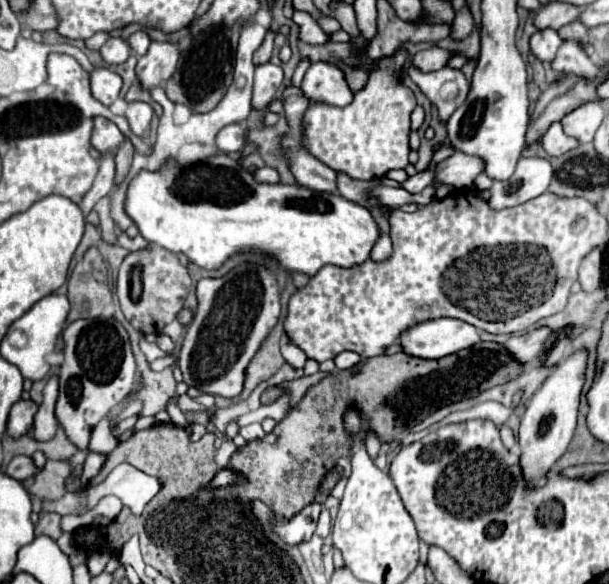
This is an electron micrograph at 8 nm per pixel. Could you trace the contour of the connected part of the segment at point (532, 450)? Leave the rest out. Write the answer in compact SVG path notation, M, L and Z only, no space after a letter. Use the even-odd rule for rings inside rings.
M574 352L572 356L568 356L564 362L556 364L554 372L546 378L546 382L542 384L542 388L532 396L522 420L520 420L520 430L518 430L518 444L522 448L520 452L520 470L526 482L526 488L542 488L548 482L548 472L554 468L554 464L558 462L558 458L568 450L570 440L574 438L574 430L576 430L576 416L578 416L578 396L580 396L580 388L584 384L584 370L586 370L586 352Z

